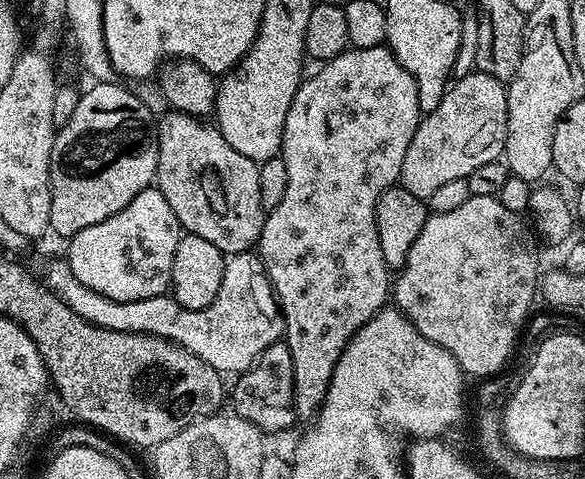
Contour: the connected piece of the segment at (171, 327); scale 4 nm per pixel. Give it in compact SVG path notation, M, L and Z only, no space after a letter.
M256 252L234 254L225 261L222 288L218 288L218 296L214 296L212 303L201 310L181 310L175 298L168 294L150 296L146 300L115 302L86 288L86 284L74 276L64 260L50 263L42 273L42 281L70 309L78 312L82 320L114 332L169 338L225 375L243 374L256 363L262 352L266 352L266 348L270 348L270 344L284 338L284 314L276 300L272 281L268 279L266 268L260 263L260 255Z

